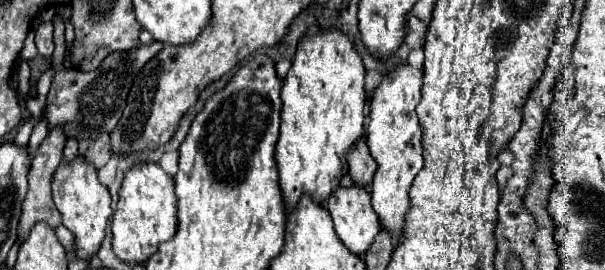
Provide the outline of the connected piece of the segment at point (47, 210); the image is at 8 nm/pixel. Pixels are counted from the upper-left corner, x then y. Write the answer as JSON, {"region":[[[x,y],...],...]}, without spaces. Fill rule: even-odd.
{"region":[[[52,128],[52,130],[48,132],[48,136],[44,138],[44,142],[38,146],[36,154],[34,154],[32,168],[30,168],[30,174],[28,174],[28,194],[26,194],[26,200],[24,200],[24,204],[22,204],[22,218],[20,218],[20,226],[18,226],[18,238],[20,238],[20,242],[24,242],[24,240],[28,238],[30,228],[32,228],[36,222],[40,222],[40,220],[48,222],[50,226],[60,226],[60,224],[62,224],[60,212],[56,210],[54,200],[52,200],[50,182],[52,182],[52,174],[56,172],[58,164],[62,162],[64,144],[66,144],[64,130],[62,130],[62,128]]]}

